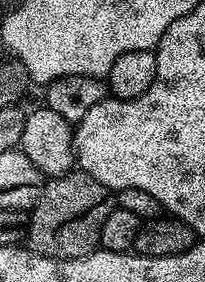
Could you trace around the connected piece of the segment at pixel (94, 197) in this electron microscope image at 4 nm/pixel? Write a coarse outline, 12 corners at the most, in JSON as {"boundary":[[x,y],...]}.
{"boundary":[[85,172],[51,177],[26,244],[55,260],[100,248],[113,189]]}

